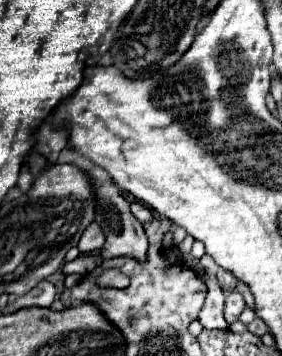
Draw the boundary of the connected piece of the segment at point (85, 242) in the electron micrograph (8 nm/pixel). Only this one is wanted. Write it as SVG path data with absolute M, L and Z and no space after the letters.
M94 222L82 234L82 238L78 242L78 250L82 254L88 254L88 252L94 252L94 250L100 250L102 246L104 246L104 234L102 234L102 228Z

